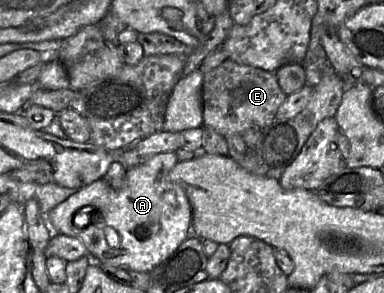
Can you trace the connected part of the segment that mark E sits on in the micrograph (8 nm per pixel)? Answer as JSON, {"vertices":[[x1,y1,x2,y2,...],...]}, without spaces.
{"vertices":[[227,59,220,66,203,74,203,126,223,137,241,135,247,129,269,126,287,95,281,90,274,72]]}

